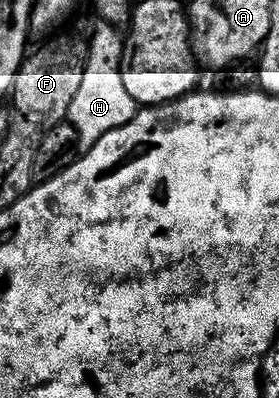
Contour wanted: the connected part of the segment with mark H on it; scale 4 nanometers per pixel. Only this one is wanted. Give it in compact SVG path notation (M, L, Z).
M97 24L96 34L91 34L88 47L88 62L82 75L82 87L78 87L78 95L74 95L74 103L70 103L67 124L78 131L78 143L81 150L87 151L102 139L102 135L110 135L110 131L118 131L118 127L126 127L136 118L138 106L126 91L126 83L122 72L122 58L126 53L126 41L120 38L121 30L117 26Z

